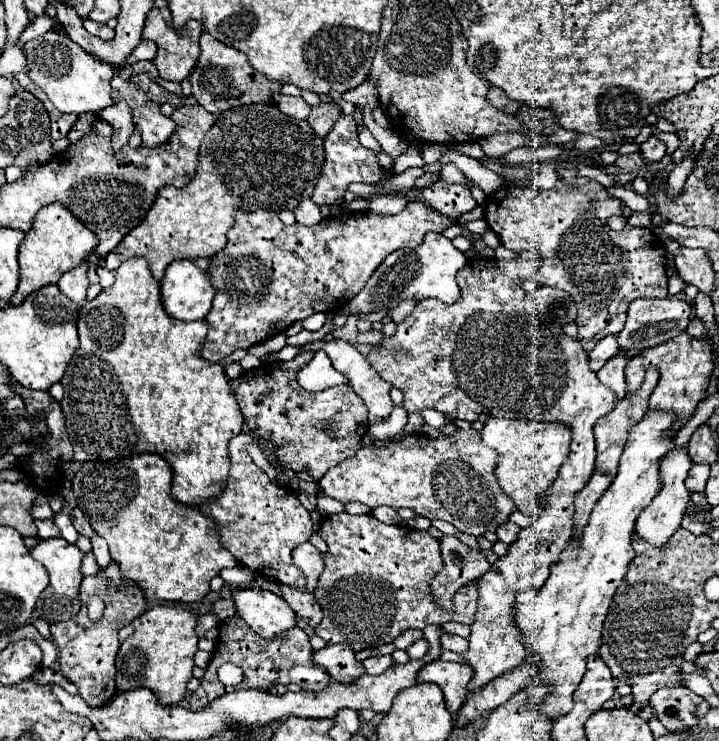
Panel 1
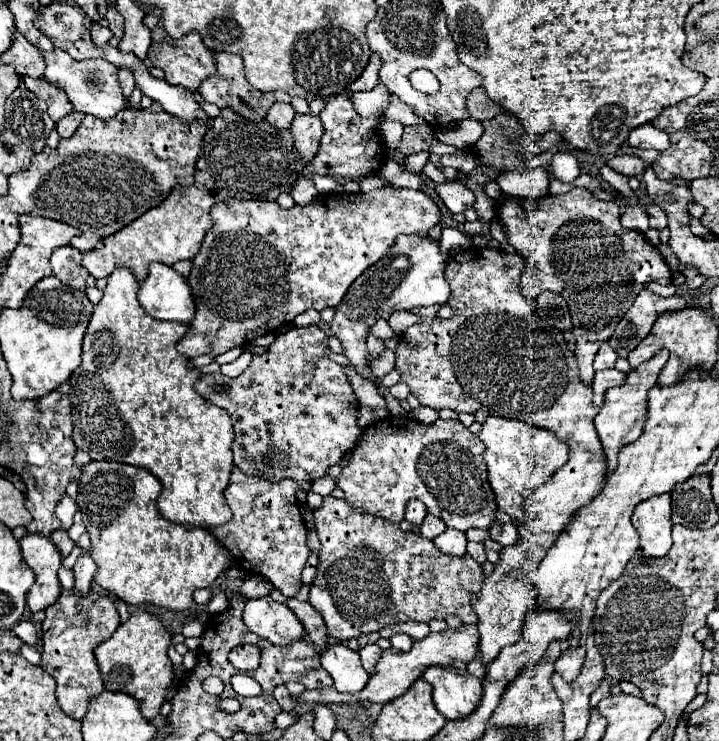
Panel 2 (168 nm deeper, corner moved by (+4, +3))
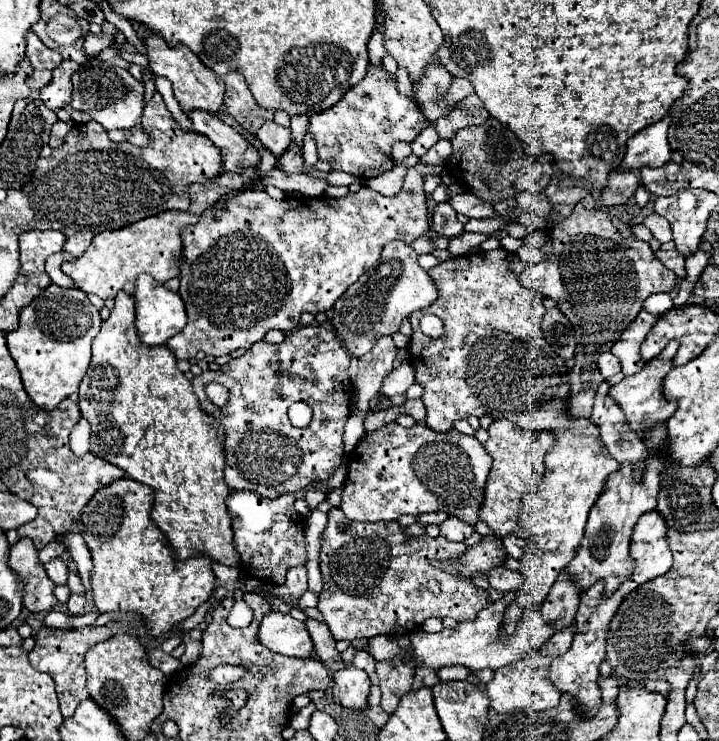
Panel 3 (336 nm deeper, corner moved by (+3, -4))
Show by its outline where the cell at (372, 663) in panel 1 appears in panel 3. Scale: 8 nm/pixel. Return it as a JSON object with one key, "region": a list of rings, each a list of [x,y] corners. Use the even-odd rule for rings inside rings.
{"region":[[[358,649],[356,655],[354,655],[354,661],[352,661],[352,663],[354,663],[356,667],[364,669],[364,671],[370,675],[372,685],[378,685],[378,677],[376,677],[376,661],[374,661],[374,657],[372,657],[368,651]]]}

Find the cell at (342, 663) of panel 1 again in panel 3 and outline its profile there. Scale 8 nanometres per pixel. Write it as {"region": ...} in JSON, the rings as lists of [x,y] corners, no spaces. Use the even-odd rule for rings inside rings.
{"region":[[[350,663],[344,669],[332,673],[332,683],[334,683],[332,695],[336,703],[340,703],[342,707],[352,707],[352,709],[366,707],[366,697],[370,691],[370,679],[366,671]]]}

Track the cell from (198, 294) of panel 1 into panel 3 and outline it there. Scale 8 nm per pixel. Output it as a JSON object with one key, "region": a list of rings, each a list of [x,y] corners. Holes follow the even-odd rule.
{"region":[[[140,275],[136,281],[136,329],[146,345],[164,345],[170,337],[178,335],[182,327],[186,325],[186,307],[182,303],[182,297],[170,289],[164,287],[164,283],[154,281],[152,275]]]}

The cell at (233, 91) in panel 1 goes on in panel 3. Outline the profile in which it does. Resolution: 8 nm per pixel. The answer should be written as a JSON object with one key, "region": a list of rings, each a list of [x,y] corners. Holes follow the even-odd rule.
{"region":[[[230,71],[224,77],[226,83],[226,99],[224,99],[224,109],[236,119],[236,123],[248,131],[248,133],[256,133],[264,123],[272,121],[274,111],[264,109],[256,103],[256,99],[252,97],[250,89],[246,87],[246,81],[242,77],[242,73],[238,71]]]}

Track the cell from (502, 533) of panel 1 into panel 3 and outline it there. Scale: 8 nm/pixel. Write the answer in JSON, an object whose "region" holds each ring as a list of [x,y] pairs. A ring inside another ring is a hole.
{"region":[[[506,535],[502,541],[504,541],[504,549],[508,551],[510,557],[514,557],[514,559],[520,559],[520,557],[522,557],[524,539],[520,539],[520,537],[516,537],[516,535]]]}

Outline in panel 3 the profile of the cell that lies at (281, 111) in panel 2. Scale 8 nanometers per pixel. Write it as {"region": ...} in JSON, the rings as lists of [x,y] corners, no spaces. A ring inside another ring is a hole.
{"region":[[[276,121],[264,123],[264,125],[258,129],[256,137],[262,141],[264,147],[268,147],[268,149],[272,151],[272,155],[276,157],[276,161],[280,161],[282,153],[288,149],[288,145],[290,145],[290,141],[292,141],[290,129],[278,125]]]}

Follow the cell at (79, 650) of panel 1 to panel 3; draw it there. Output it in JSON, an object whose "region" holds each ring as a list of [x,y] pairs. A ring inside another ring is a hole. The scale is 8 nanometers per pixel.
{"region":[[[44,625],[38,631],[36,647],[28,657],[36,671],[48,673],[54,679],[58,701],[60,701],[60,711],[62,711],[64,719],[74,715],[74,711],[82,699],[90,697],[86,691],[86,669],[84,669],[86,651],[92,645],[106,641],[110,637],[112,637],[112,631],[106,625],[104,627],[84,627],[84,629],[52,629],[52,627]]]}

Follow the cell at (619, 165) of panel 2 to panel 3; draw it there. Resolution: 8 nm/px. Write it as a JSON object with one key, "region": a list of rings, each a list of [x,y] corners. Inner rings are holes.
{"region":[[[614,171],[608,175],[608,185],[602,191],[602,205],[624,205],[640,185],[636,171]]]}

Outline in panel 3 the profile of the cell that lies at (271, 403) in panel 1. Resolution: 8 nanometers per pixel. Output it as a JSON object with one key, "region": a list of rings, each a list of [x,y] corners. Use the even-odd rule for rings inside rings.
{"region":[[[310,325],[290,331],[288,339],[280,345],[258,341],[254,343],[254,347],[246,351],[246,355],[232,359],[228,365],[224,365],[222,371],[204,371],[202,375],[194,377],[192,387],[200,401],[202,411],[216,417],[226,431],[224,479],[230,489],[236,491],[246,489],[264,495],[268,499],[276,499],[284,493],[302,491],[312,481],[330,479],[334,475],[334,471],[342,463],[344,455],[342,435],[344,435],[344,425],[350,417],[350,403],[354,395],[354,387],[348,377],[348,365],[350,365],[350,355],[342,347],[340,339],[332,331],[324,329],[324,325]],[[210,381],[222,383],[230,389],[230,399],[220,409],[212,405],[204,393],[204,387]],[[296,401],[306,401],[312,407],[312,421],[304,429],[294,427],[288,419],[288,407]]]}

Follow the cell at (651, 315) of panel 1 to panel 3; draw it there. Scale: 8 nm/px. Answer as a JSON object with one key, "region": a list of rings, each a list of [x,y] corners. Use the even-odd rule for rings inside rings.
{"region":[[[642,309],[610,349],[620,359],[624,375],[634,375],[644,367],[644,361],[640,357],[640,345],[644,343],[644,339],[648,337],[656,321],[658,321],[658,315],[652,315]]]}

